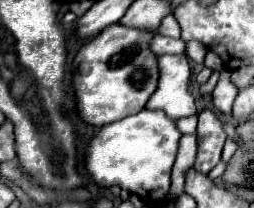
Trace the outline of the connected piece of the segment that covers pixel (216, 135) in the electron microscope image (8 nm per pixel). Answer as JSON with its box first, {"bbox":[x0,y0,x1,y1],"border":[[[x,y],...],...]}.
{"bbox":[195,107,227,173],"border":[[[205,107],[199,113],[199,125],[197,125],[197,139],[199,139],[199,151],[195,169],[199,173],[209,173],[221,159],[221,149],[227,139],[223,121],[217,117],[211,107]]]}

